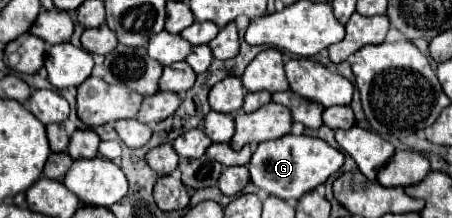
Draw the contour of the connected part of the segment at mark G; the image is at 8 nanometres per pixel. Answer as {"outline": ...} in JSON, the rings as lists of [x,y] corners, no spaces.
{"outline":[[[286,134],[282,138],[258,144],[258,148],[252,154],[252,160],[248,162],[248,170],[252,182],[258,188],[286,202],[296,202],[306,192],[312,192],[318,184],[324,184],[334,172],[340,170],[342,164],[344,164],[344,154],[328,146],[324,140],[306,134],[302,136]]]}

